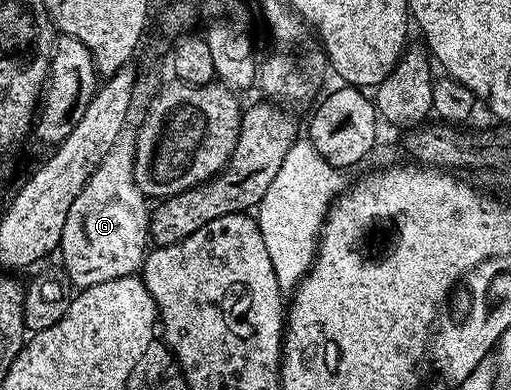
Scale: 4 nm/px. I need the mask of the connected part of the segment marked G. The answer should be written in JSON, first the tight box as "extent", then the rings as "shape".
{"extent":[60,131,151,290],"shape":[[[124,131],[112,151],[104,155],[80,195],[76,195],[76,203],[72,203],[68,219],[64,219],[60,254],[71,283],[78,285],[74,287],[83,290],[96,283],[135,276],[146,260],[151,212],[148,199],[134,181],[132,137]]]}

